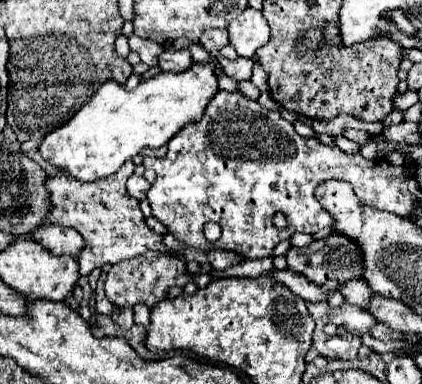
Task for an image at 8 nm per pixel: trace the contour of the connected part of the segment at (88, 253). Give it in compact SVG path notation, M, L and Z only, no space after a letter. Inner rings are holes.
M127 161L121 165L119 171L115 171L107 179L97 179L95 183L83 183L67 171L57 171L55 175L49 175L45 179L45 187L51 197L51 209L47 215L49 223L73 227L85 239L85 245L77 257L81 267L79 273L85 277L89 277L93 269L103 267L105 263L113 265L123 259L143 255L145 251L169 251L163 245L163 237L147 227L145 217L139 209L139 201L125 195L125 183L133 175L133 171L133 161Z

